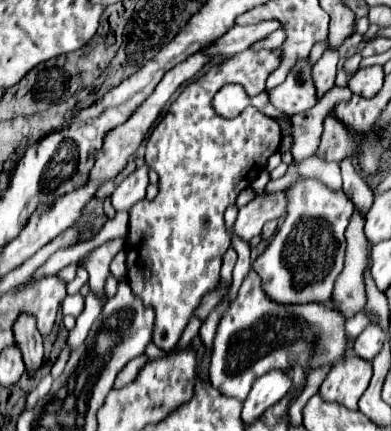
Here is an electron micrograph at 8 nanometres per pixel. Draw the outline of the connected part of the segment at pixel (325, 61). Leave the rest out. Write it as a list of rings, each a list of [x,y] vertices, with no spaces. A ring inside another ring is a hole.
[[[326,49],[324,55],[314,63],[314,87],[316,87],[316,99],[322,99],[326,91],[332,89],[336,79],[340,51],[338,49]]]

